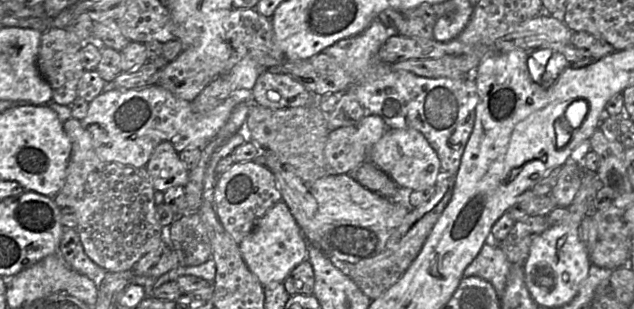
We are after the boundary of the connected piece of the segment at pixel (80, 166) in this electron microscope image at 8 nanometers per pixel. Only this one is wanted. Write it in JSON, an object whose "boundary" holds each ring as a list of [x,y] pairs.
{"boundary":[[[70,117],[63,123],[72,149],[66,169],[65,183],[54,197],[55,204],[73,208],[77,217],[76,231],[88,257],[106,271],[132,270],[140,258],[161,242],[162,225],[156,218],[155,189],[146,167],[111,163],[101,160],[92,145],[90,133],[81,121]]]}

